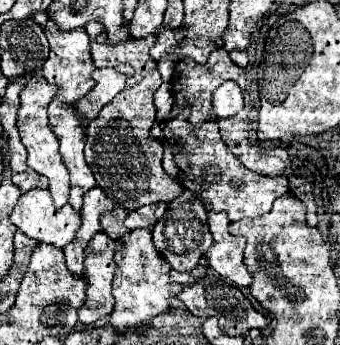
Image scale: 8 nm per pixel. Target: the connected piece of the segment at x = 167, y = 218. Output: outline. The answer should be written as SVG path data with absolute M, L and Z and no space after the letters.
M184 190L178 198L174 198L164 216L156 222L152 230L152 240L162 258L174 268L174 270L194 270L200 258L206 254L206 250L212 246L212 234L208 230L208 212L204 208L204 202L200 196L192 190Z

